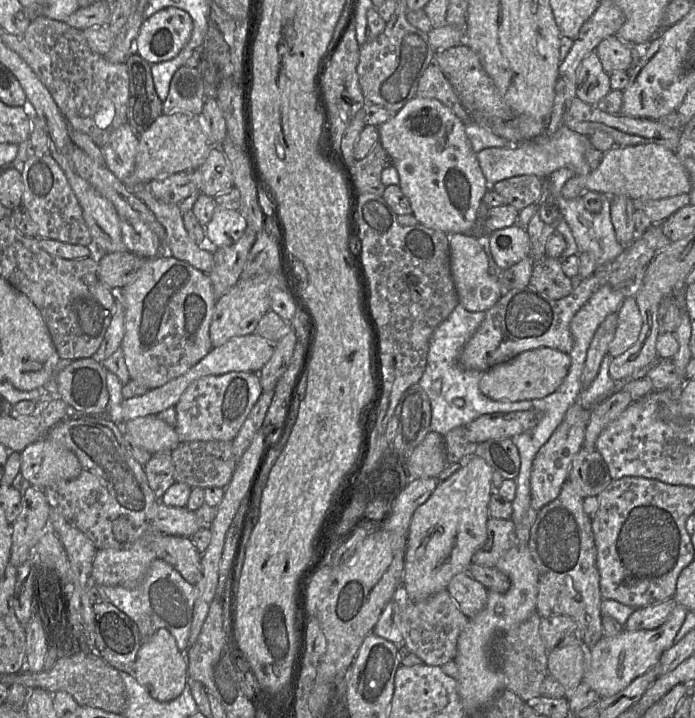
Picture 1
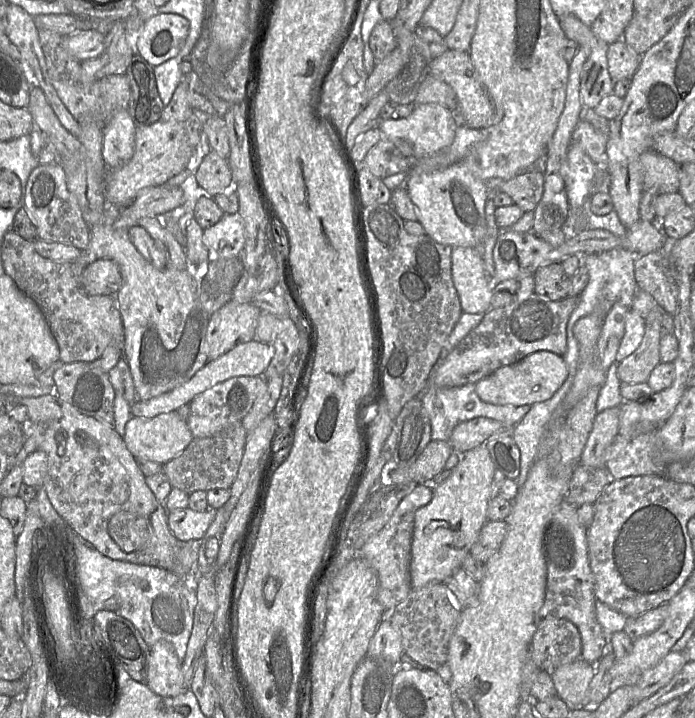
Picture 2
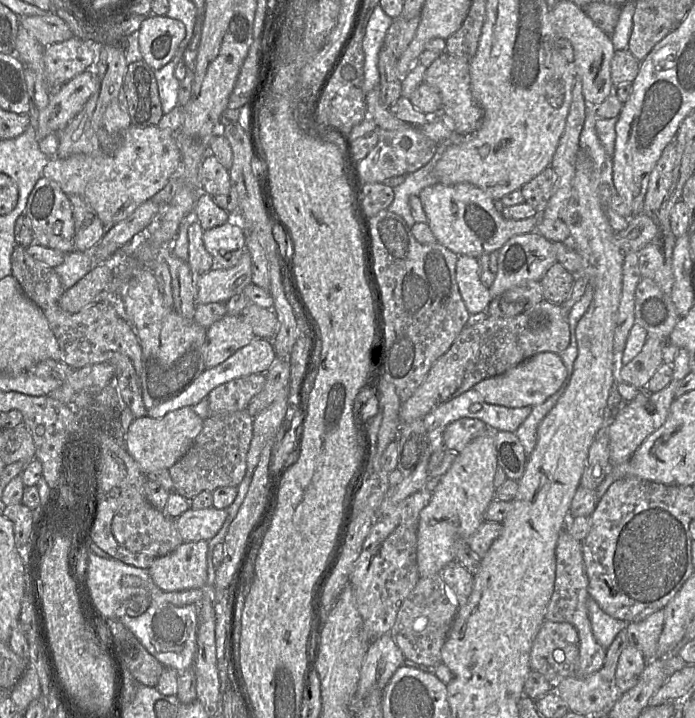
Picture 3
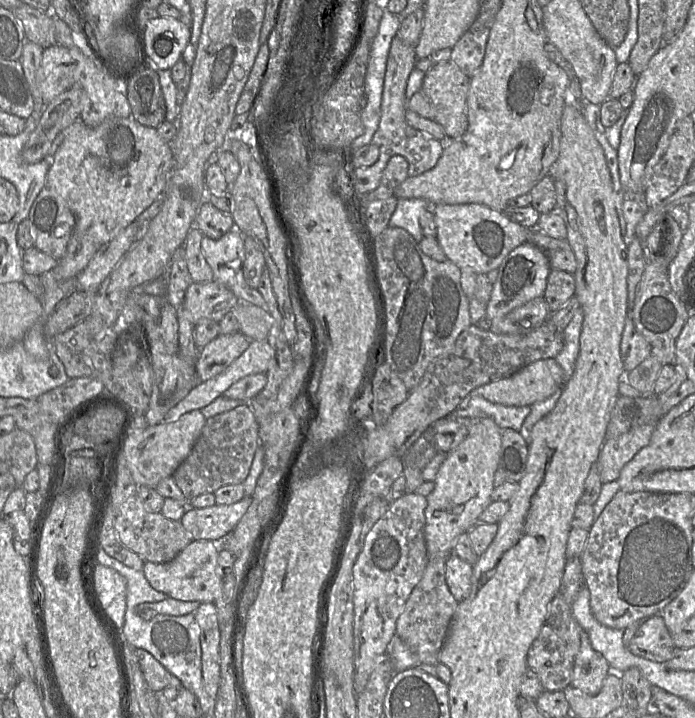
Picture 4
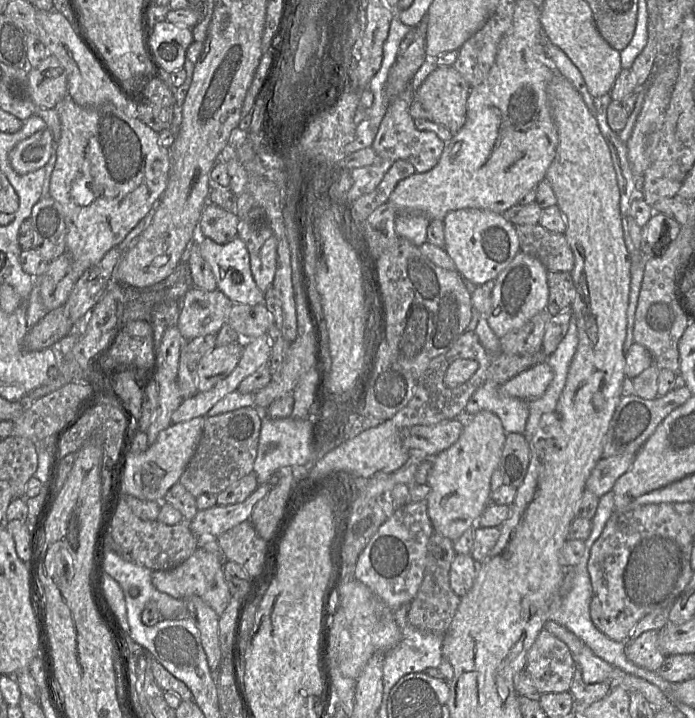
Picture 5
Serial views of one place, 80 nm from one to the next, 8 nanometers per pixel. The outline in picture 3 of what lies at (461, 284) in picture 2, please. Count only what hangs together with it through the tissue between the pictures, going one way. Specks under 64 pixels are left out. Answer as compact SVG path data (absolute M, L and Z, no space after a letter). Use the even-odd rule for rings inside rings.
M467 255L458 256L455 278L468 313L473 315L487 310L491 294L489 288L480 281L478 259Z

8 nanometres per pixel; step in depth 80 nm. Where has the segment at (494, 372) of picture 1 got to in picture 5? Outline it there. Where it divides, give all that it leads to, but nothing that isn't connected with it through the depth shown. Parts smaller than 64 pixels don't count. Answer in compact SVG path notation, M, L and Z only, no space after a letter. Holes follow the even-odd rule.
M546 361L532 366L500 385L500 393L531 402L541 397L554 377Z

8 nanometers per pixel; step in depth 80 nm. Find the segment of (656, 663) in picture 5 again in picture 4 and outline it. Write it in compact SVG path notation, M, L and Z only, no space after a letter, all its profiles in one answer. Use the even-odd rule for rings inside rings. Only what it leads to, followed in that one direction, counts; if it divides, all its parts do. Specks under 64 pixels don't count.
M661 614L641 621L629 649L633 655L654 662L664 663L672 657L676 648Z

